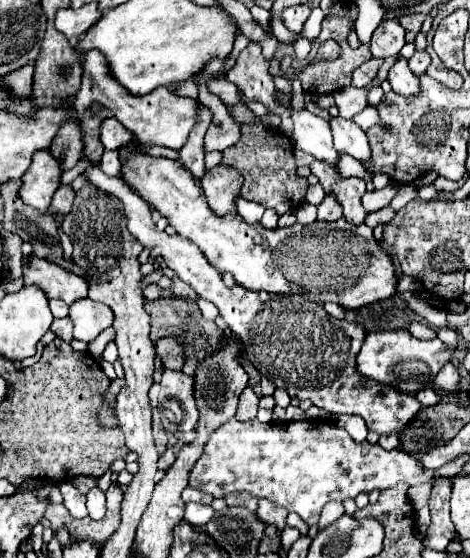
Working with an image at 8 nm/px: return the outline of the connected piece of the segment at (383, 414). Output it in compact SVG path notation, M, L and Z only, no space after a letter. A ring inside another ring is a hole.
M91 166L85 172L85 178L93 182L99 190L117 196L125 204L125 214L129 218L129 232L145 248L161 248L161 256L175 274L187 282L201 298L213 302L229 330L235 338L241 340L247 352L247 360L277 388L287 390L291 398L311 400L317 408L323 408L331 414L357 414L365 420L367 428L383 434L399 434L413 416L421 410L421 404L413 394L397 392L385 384L369 380L357 372L357 352L369 332L363 322L349 322L331 318L325 308L317 302L305 300L301 294L269 294L269 292L251 292L243 286L227 288L221 280L221 272L213 268L203 252L179 234L169 236L159 232L151 220L151 210L147 202L129 188L121 178L109 178L101 168Z

